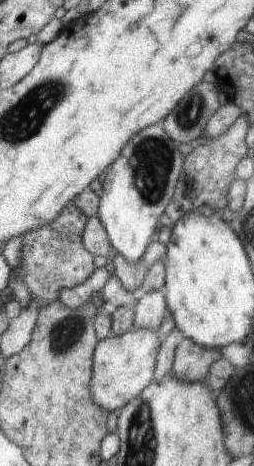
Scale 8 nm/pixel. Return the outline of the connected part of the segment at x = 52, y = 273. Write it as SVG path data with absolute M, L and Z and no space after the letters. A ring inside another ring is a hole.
M71 202L59 212L55 220L24 234L20 266L23 270L23 284L31 294L35 311L41 308L37 300L41 300L44 305L55 301L61 288L81 286L94 271L94 256L87 252L82 243L87 219L75 203Z

